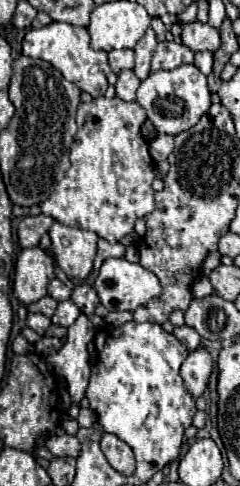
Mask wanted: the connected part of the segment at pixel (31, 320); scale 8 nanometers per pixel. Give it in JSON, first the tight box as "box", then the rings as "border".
{"box":[24,312,50,334],"border":[[[28,312],[28,316],[26,316],[24,324],[26,324],[28,328],[36,330],[38,334],[44,334],[44,332],[46,332],[46,328],[50,326],[50,320],[48,320],[44,314],[32,314],[32,312]]]}

